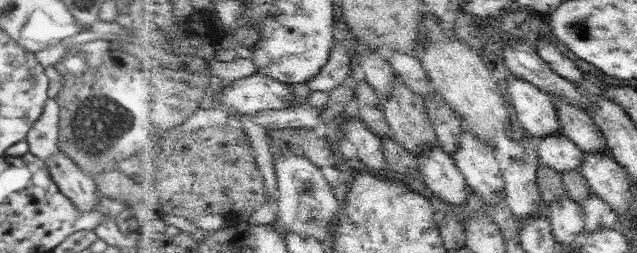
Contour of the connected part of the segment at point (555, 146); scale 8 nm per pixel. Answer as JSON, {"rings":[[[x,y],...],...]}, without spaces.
{"rings":[[[564,132],[545,136],[539,143],[539,156],[544,165],[563,173],[569,170],[582,170],[585,150]]]}

